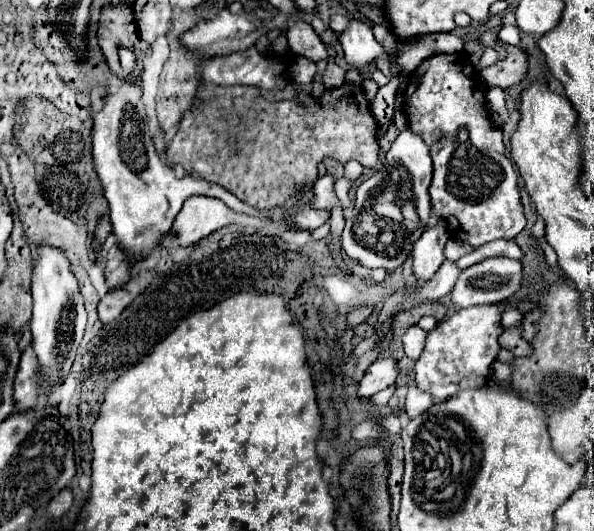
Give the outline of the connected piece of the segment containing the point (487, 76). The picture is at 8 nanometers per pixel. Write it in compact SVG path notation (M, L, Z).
M497 38L497 43L505 48L507 58L503 58L503 62L499 64L501 68L485 68L481 72L481 76L483 76L483 80L489 86L509 88L515 82L521 82L525 78L525 72L527 72L527 56L519 48L506 44L499 38Z

